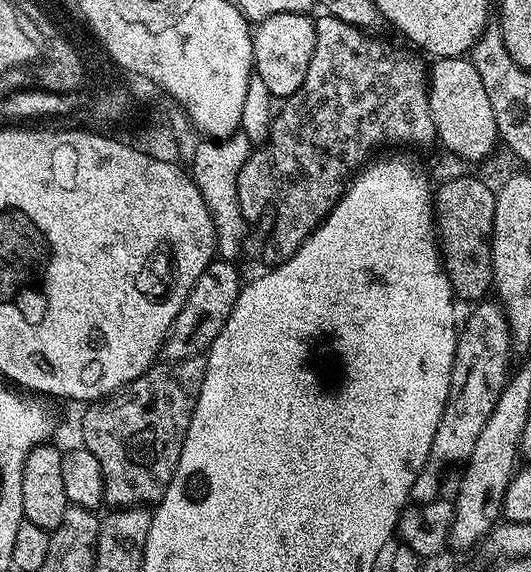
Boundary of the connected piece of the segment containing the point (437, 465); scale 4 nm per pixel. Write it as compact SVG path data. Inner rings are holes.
M480 301L460 329L458 345L455 347L453 374L450 375L450 394L437 433L430 447L430 459L419 472L410 490L410 501L416 504L435 501L440 497L439 478L441 466L464 463L477 444L482 427L496 408L497 398L503 392L510 377L509 360L513 345L507 316L502 305L496 301Z

